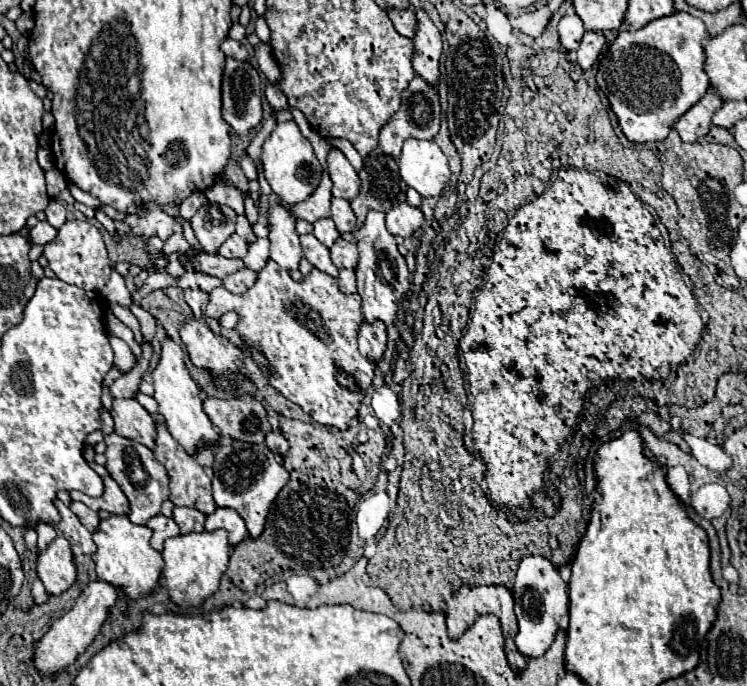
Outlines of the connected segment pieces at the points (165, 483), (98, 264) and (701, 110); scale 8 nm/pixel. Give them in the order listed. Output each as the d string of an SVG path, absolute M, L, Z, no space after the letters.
M107 434L105 436L105 444L107 444L107 470L111 474L111 478L121 486L121 490L125 492L125 496L131 502L131 514L129 520L133 524L145 524L149 518L157 516L161 512L161 504L169 498L169 478L165 468L155 460L153 452L133 440L127 440L119 434Z
M67 220L59 232L57 238L53 242L47 242L43 246L43 256L49 262L49 268L55 272L55 276L67 284L75 284L83 290L93 290L99 292L111 274L111 266L109 266L109 254L105 250L103 238L99 234L99 230L89 224L89 222L81 222L81 220Z
M709 88L707 94L673 124L679 138L683 142L699 142L705 138L711 128L711 118L721 108L721 104L723 100L719 100L719 96L715 96L715 92Z

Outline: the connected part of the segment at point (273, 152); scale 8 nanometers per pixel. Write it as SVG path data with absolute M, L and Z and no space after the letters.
M293 120L275 126L269 140L263 144L261 162L263 162L265 180L271 184L273 194L277 194L277 198L285 204L297 204L307 200L315 192L323 176L323 166L315 158L311 142L301 134L301 130Z

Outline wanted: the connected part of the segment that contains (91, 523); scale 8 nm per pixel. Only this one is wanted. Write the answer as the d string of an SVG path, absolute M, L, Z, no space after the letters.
M73 502L71 504L71 510L79 516L79 520L81 520L81 524L93 534L93 532L97 532L99 530L99 516L91 510L91 508L87 508L85 504L79 504L79 502Z

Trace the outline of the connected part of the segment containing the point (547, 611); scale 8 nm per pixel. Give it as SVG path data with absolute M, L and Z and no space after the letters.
M527 556L521 560L517 570L513 600L515 600L515 614L519 624L519 632L515 634L513 642L523 656L539 658L553 644L555 634L559 630L559 622L567 614L567 608L569 608L567 584L561 580L559 570L547 558Z

